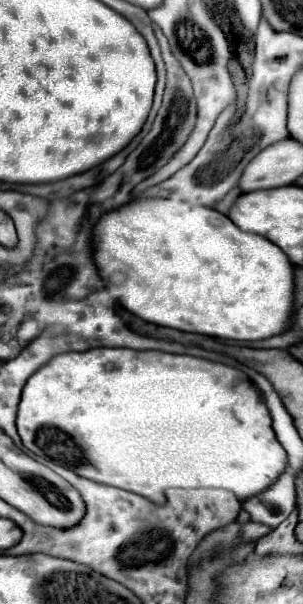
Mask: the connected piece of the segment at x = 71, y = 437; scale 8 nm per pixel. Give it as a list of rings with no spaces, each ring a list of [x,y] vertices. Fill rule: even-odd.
[[[99,347],[53,357],[23,387],[17,433],[31,453],[45,453],[79,477],[137,493],[157,505],[169,487],[227,489],[243,503],[273,485],[287,465],[287,453],[271,429],[269,409],[243,371],[165,351]]]

